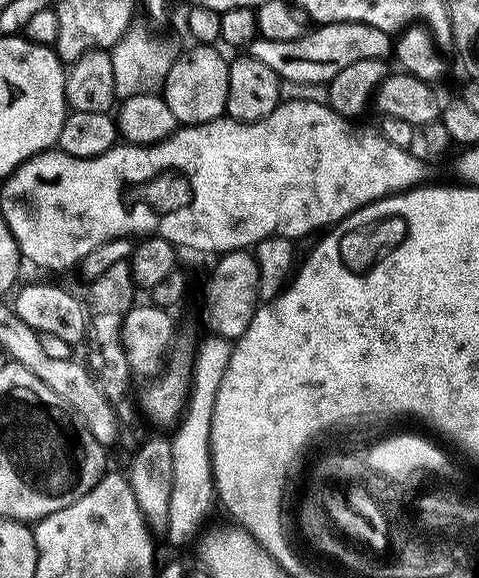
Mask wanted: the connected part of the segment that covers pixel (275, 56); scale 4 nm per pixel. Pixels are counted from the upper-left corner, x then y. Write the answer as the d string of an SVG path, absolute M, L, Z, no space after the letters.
M353 21L317 24L306 35L302 35L302 39L257 39L250 46L250 56L262 59L262 63L266 63L270 71L280 76L281 81L306 83L313 87L327 86L334 75L342 71L342 67L350 67L350 63L358 63L358 59L383 61L391 58L393 53L394 41L389 34L378 27Z

